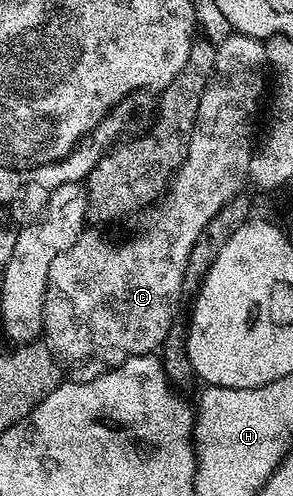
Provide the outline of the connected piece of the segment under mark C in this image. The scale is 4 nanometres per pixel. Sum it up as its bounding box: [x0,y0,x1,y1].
[43,32,269,364]

